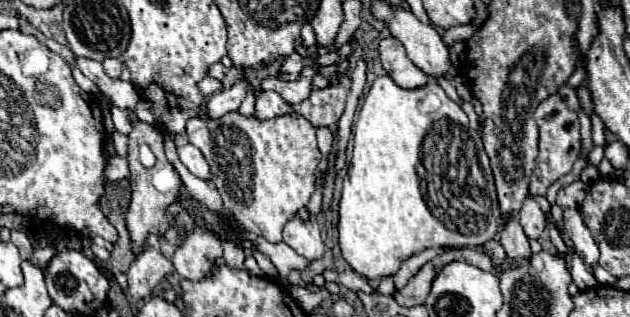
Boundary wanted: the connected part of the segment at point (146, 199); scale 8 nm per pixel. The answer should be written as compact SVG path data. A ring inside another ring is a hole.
M137 121L133 125L133 131L129 133L129 155L127 155L127 161L129 161L129 169L131 169L131 177L129 177L129 181L131 181L131 203L129 203L129 211L127 211L127 229L129 229L129 235L131 235L131 243L133 243L135 255L141 255L149 235L163 237L173 227L173 215L167 213L167 209L181 195L183 181L181 181L179 173L173 169L173 165L165 159L163 135L153 125L145 125L141 121ZM143 143L147 143L153 149L155 157L157 157L157 163L151 169L145 169L139 163L139 147Z

